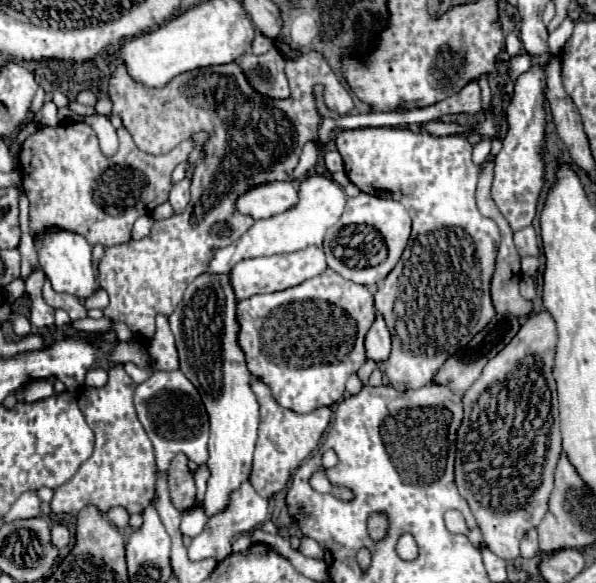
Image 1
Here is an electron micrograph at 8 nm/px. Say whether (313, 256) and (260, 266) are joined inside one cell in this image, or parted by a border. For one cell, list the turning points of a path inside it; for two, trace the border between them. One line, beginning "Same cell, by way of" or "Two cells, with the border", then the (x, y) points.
Same cell, by way of (295, 266), (285, 273)

